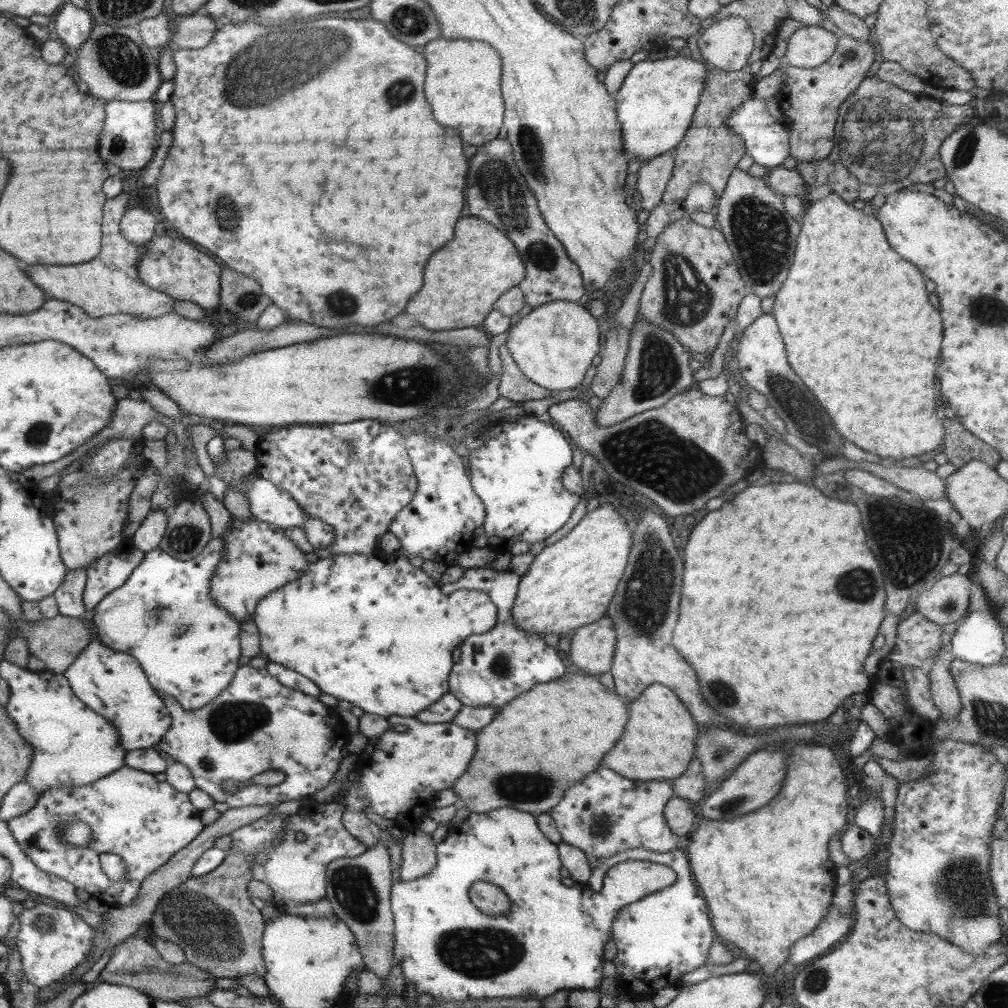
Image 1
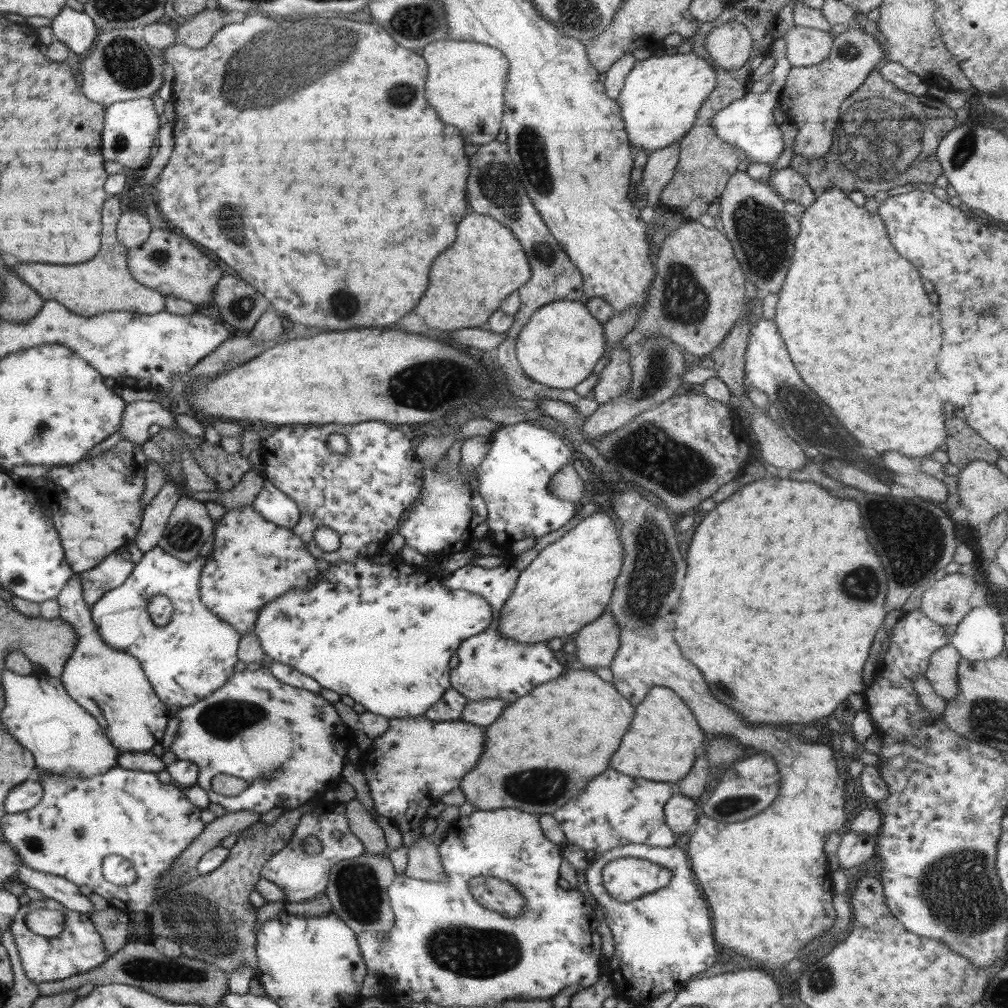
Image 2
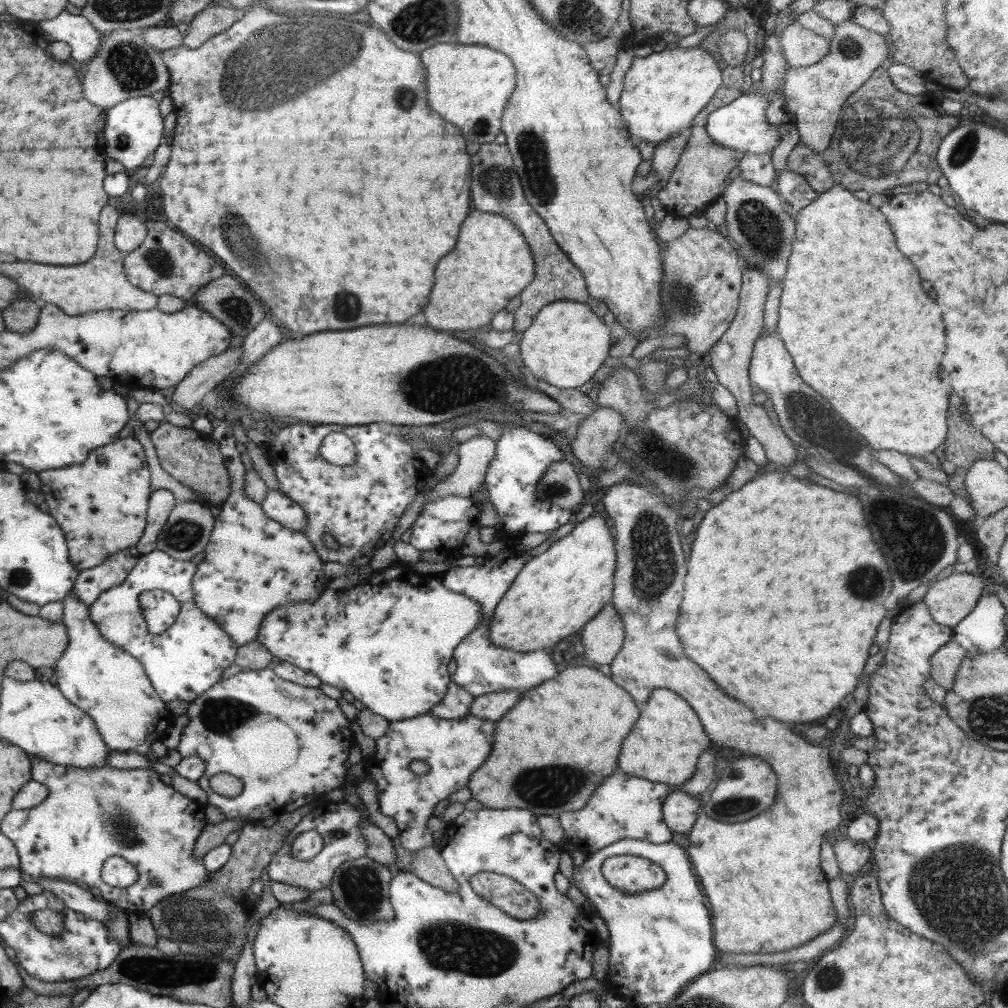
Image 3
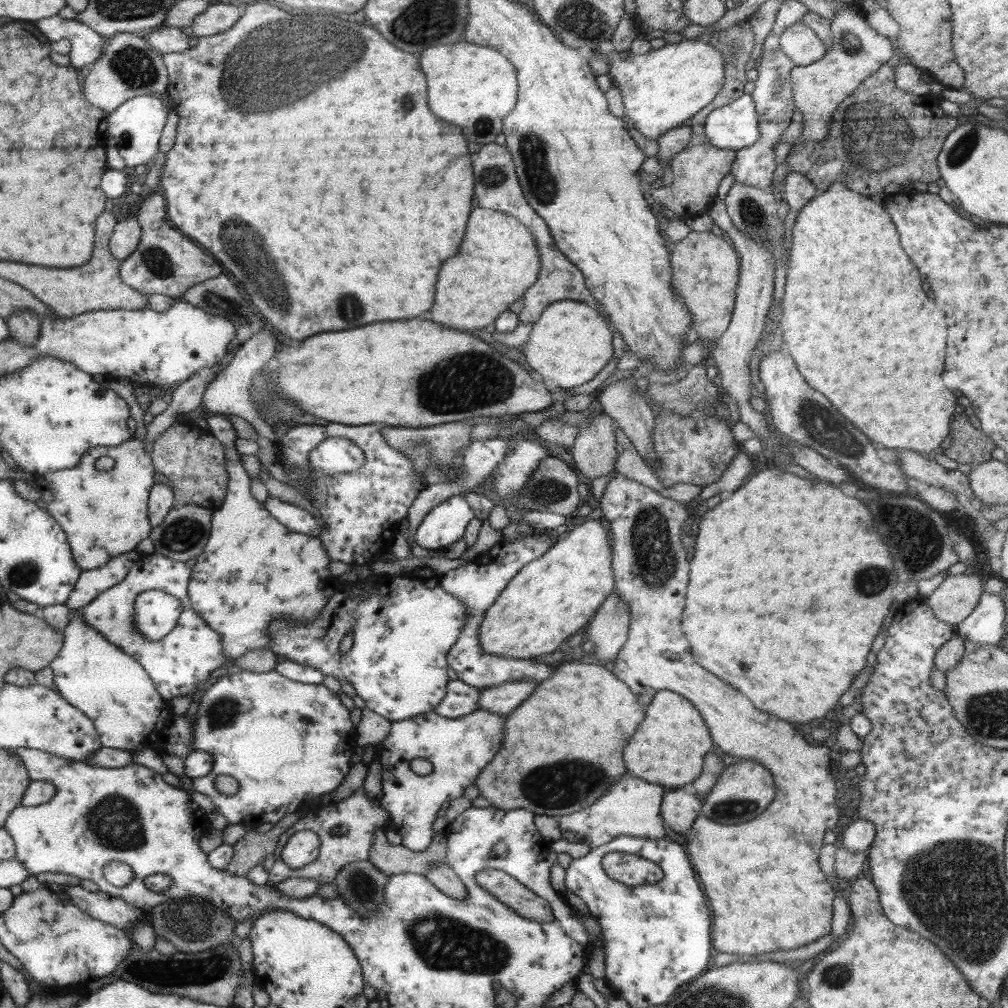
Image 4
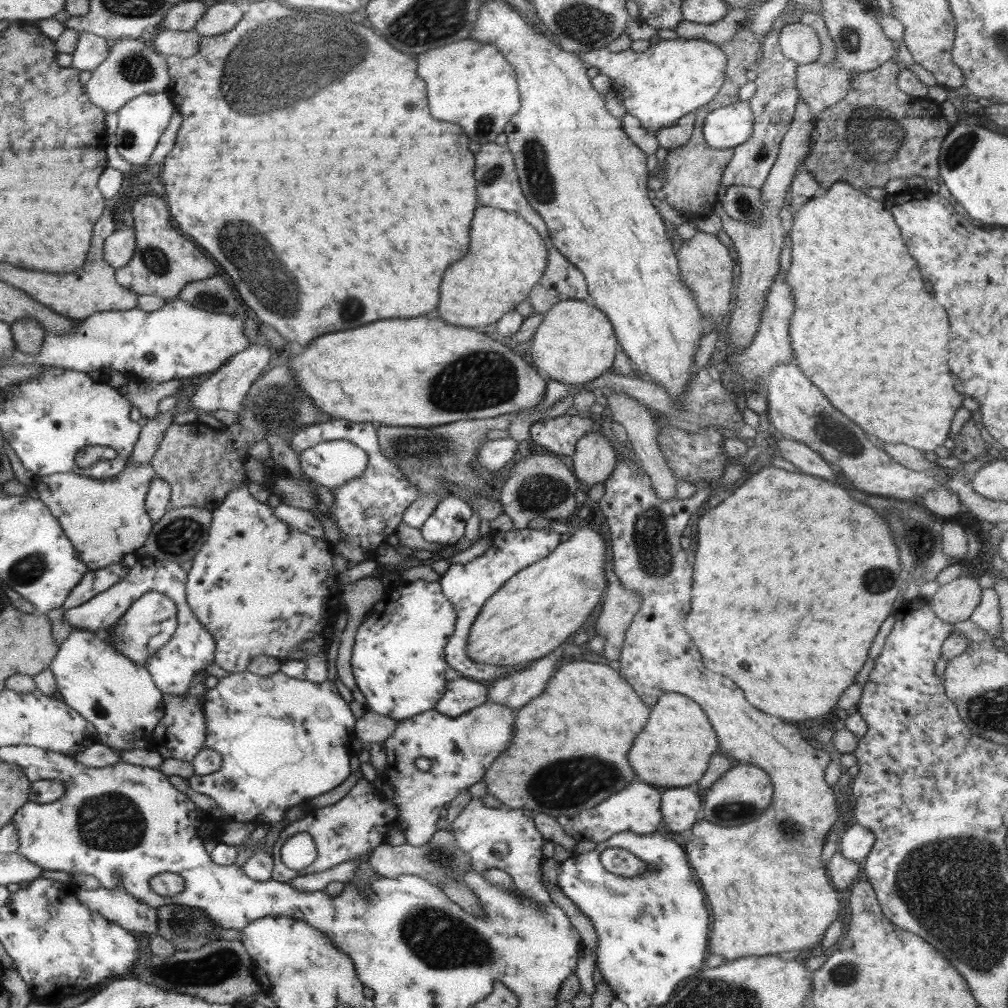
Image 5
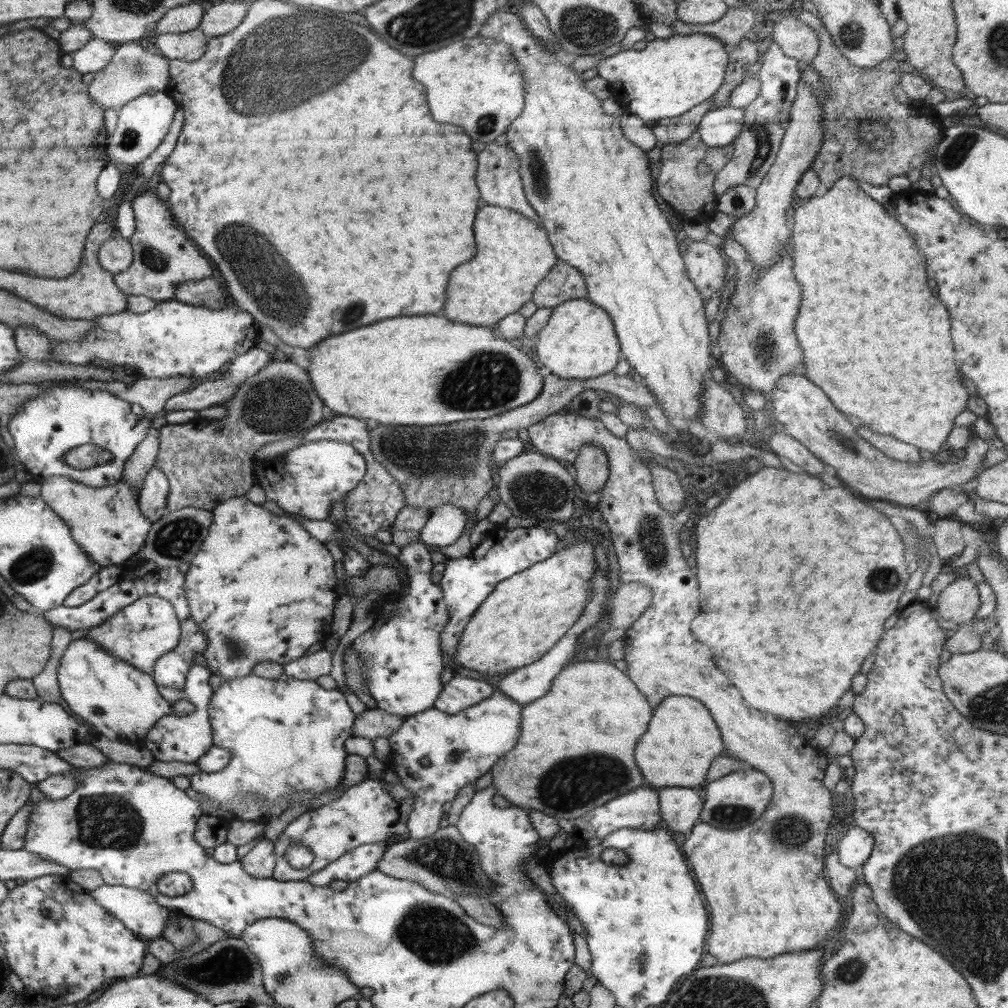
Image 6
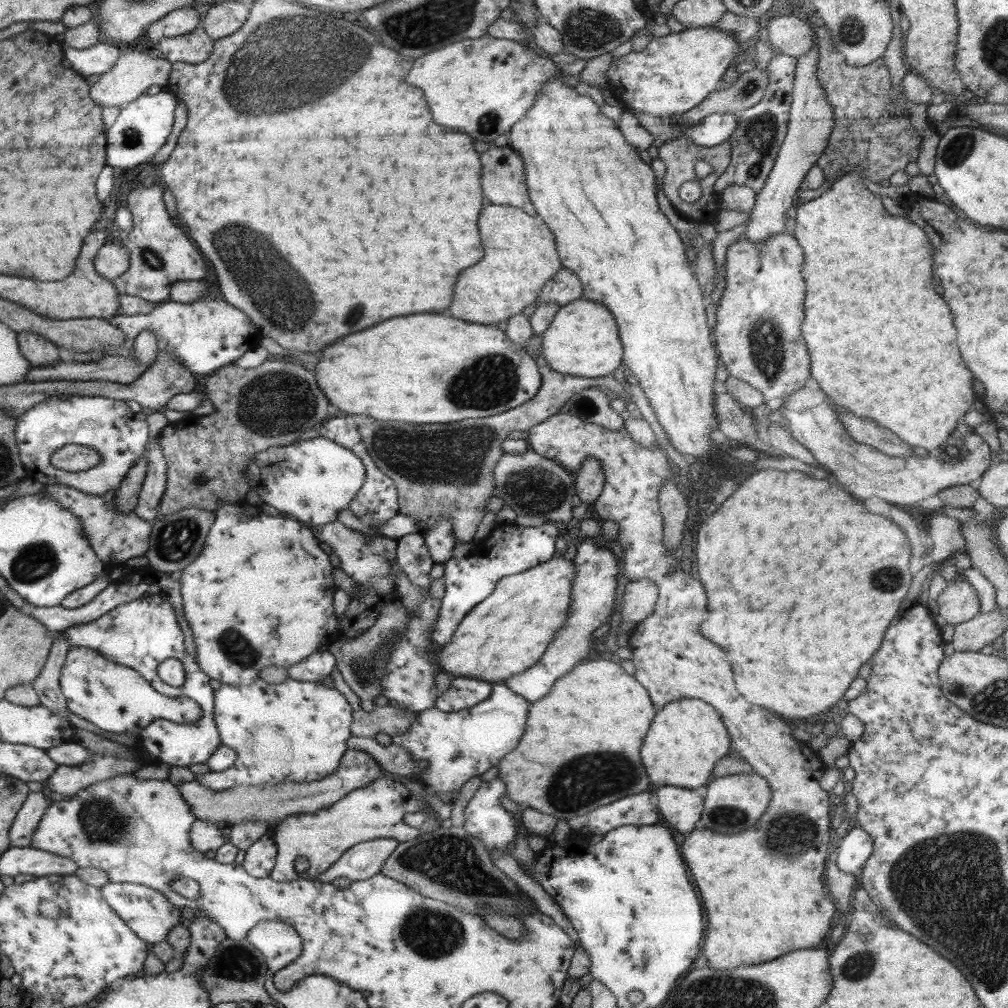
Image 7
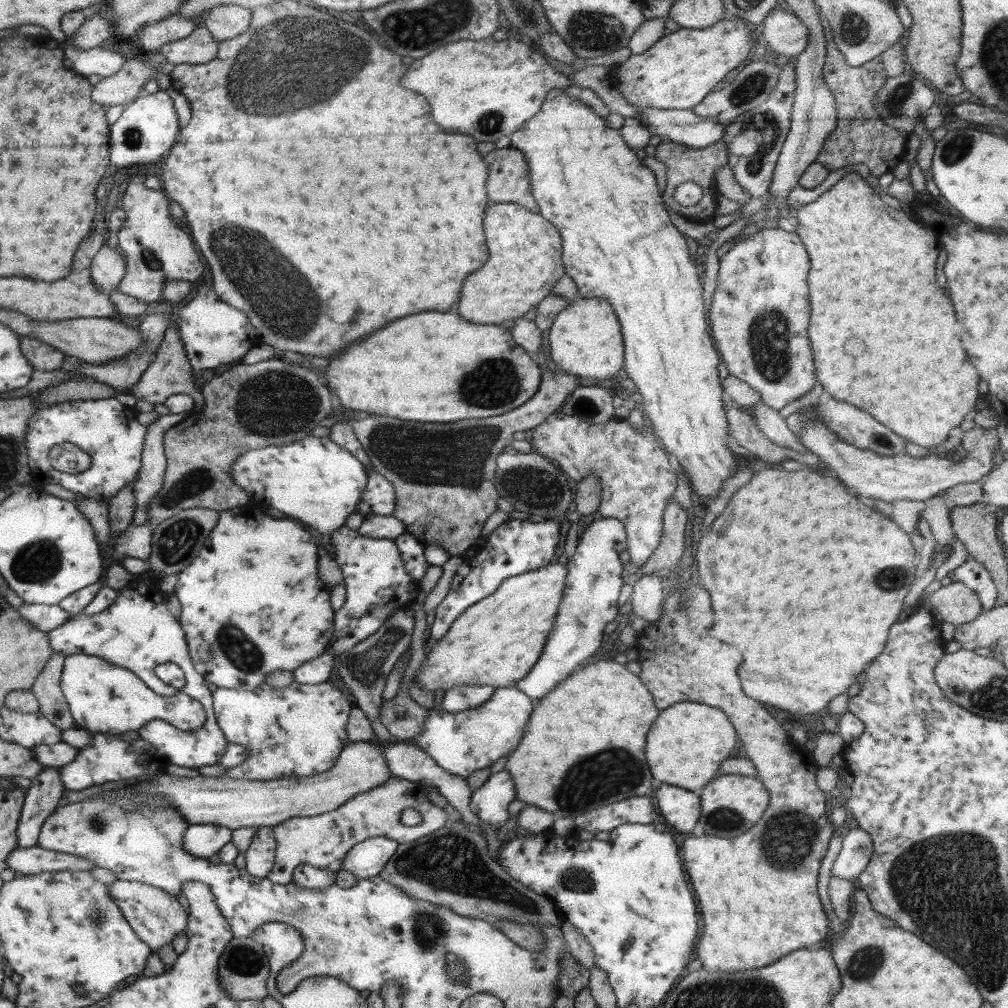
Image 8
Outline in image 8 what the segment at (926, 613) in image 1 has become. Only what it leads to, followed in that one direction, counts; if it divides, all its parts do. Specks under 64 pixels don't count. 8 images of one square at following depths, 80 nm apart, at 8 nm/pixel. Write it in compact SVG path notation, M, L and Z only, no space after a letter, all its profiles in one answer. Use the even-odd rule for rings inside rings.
M960 582L942 586L930 594L928 599L930 604L938 610L936 616L942 622L949 622L956 627L972 622L983 609L978 595Z

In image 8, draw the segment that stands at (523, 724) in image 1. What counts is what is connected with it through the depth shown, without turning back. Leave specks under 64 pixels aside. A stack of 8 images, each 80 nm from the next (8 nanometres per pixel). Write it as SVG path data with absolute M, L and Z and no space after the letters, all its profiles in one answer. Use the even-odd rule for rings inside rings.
M603 659L578 668L568 678L559 682L545 697L541 698L540 703L533 705L533 711L527 722L526 734L523 734L524 738L521 738L520 746L517 746L516 750L509 753L507 757L504 769L511 774L516 799L521 800L526 805L532 805L552 813L555 818L564 818L566 816L576 817L599 809L606 806L608 802L618 802L618 800L630 798L630 796L648 794L648 790L652 788L652 774L650 774L648 764L646 764L644 746L646 746L646 734L648 734L652 722L658 718L658 708L656 708L652 693L646 688L647 686L640 682L640 677L632 674L625 664Z

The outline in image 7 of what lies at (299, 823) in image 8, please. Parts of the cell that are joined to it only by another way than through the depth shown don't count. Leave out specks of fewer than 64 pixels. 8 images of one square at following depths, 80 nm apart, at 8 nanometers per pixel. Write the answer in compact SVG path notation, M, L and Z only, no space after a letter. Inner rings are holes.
M380 776L367 786L356 789L341 798L332 806L325 806L316 812L294 814L281 819L274 831L271 831L277 846L274 868L269 874L276 882L288 882L298 878L312 880L326 872L351 846L355 844L383 839L394 839L399 843L418 838L421 832L405 822L406 813L427 810L429 803L416 798L406 786L395 779ZM310 856L309 867L303 876L295 869L295 861Z

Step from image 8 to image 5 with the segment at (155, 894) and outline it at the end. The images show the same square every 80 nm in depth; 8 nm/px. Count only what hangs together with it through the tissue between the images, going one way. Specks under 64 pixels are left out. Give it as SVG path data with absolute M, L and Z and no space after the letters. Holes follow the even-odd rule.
M78 889L75 892L80 902L90 910L100 913L106 920L115 922L124 930L137 934L154 934L158 930L157 910L150 908L126 889Z

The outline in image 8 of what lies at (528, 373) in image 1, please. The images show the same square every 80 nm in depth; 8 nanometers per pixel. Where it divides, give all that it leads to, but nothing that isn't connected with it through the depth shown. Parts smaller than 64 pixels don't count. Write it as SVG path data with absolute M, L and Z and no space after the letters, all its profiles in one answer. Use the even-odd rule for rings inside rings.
M598 297L578 298L576 301L570 302L566 310L562 310L556 315L554 324L548 330L548 340L550 340L552 360L564 370L564 373L576 377L598 378L601 383L606 383L623 368L624 343L621 326L608 299Z

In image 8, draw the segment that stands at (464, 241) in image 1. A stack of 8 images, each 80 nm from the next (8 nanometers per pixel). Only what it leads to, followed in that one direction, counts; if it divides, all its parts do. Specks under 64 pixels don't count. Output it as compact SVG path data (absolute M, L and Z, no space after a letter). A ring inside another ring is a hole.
M494 203L484 214L484 232L488 240L490 258L486 266L472 272L462 286L462 298L458 302L458 314L470 322L501 325L510 319L524 317L528 311L536 309L539 302L551 293L552 287L565 275L562 262L562 239L558 229L540 213L533 213L525 206L514 203Z

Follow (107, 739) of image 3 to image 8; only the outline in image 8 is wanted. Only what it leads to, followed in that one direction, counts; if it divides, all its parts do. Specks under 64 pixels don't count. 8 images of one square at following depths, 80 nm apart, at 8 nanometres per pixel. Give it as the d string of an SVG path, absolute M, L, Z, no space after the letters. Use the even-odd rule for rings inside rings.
M66 656L61 674L61 689L77 727L90 733L119 735L140 730L150 722L166 722L180 730L198 730L207 720L205 708L184 693L160 696L130 670L114 666L98 656Z

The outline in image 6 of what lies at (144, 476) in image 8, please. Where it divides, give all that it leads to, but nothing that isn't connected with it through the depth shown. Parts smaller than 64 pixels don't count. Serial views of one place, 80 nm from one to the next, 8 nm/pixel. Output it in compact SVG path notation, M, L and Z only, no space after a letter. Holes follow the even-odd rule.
M154 465L146 474L139 492L139 509L146 519L154 523L167 514L166 501L169 493L169 480Z

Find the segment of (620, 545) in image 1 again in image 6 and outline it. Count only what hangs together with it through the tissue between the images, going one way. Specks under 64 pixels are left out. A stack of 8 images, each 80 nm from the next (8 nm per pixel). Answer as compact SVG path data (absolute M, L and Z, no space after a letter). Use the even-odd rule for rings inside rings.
M585 538L585 541L572 545L572 548L558 550L550 558L498 582L495 589L478 605L472 618L469 618L460 635L456 656L453 660L447 660L448 664L476 670L480 674L504 676L540 660L583 613L591 595L596 567L598 565L594 560L592 541Z

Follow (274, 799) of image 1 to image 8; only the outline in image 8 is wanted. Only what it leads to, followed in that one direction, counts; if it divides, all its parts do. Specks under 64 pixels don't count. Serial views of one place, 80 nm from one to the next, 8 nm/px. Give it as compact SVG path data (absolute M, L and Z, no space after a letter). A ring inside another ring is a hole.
M294 681L286 688L274 688L263 682L252 691L217 688L212 694L213 711L227 741L244 745L249 750L249 755L242 764L230 768L220 777L265 781L312 776L334 766L344 748L344 740L348 739L345 726L348 724L350 701L338 687L328 681L318 684L300 684Z

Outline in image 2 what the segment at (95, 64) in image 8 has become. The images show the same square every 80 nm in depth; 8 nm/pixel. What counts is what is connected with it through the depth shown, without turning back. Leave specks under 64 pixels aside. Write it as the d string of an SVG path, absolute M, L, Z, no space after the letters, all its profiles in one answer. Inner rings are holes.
M67 5L52 19L51 28L59 42L82 57L88 55L98 32L90 16Z

